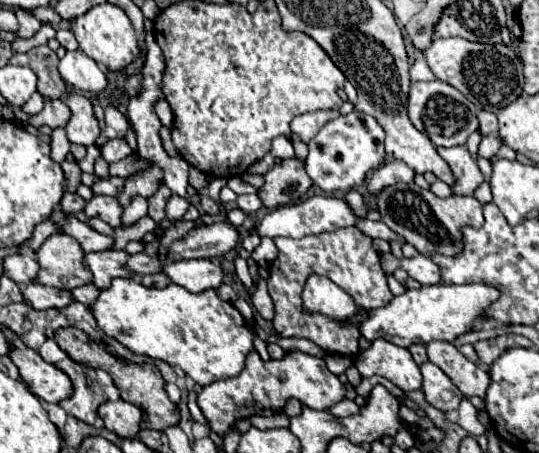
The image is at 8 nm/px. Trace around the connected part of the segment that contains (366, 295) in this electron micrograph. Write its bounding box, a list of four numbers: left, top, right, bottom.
[268,227,392,357]

